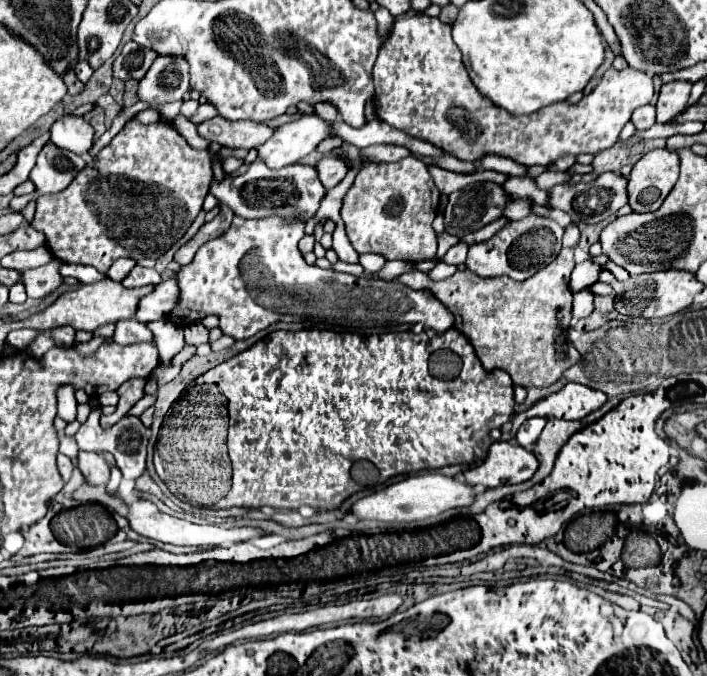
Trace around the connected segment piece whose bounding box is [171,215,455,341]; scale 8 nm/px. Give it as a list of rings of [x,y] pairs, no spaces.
[[[233,217],[229,231],[207,241],[195,259],[175,273],[179,303],[171,321],[179,327],[193,325],[207,315],[219,317],[223,335],[235,341],[249,339],[277,321],[305,321],[309,317],[331,319],[347,327],[385,327],[391,323],[423,323],[427,329],[445,333],[453,327],[453,313],[425,291],[413,291],[399,281],[353,277],[333,269],[305,263],[297,243],[305,235],[305,223],[283,223],[279,217],[241,219]]]

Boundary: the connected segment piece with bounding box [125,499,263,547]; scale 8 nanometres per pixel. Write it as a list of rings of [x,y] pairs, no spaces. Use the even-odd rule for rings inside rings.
[[[137,499],[133,503],[127,505],[127,521],[129,525],[133,527],[133,531],[137,531],[137,535],[141,537],[147,537],[147,539],[153,539],[153,541],[161,541],[161,543],[171,543],[171,545],[193,545],[193,547],[207,547],[207,545],[223,545],[223,547],[229,547],[229,535],[233,531],[233,543],[241,543],[241,541],[249,541],[253,537],[259,537],[263,535],[263,531],[259,529],[251,529],[251,527],[241,527],[241,529],[219,529],[219,527],[201,527],[197,523],[191,523],[191,521],[185,521],[185,519],[179,519],[179,517],[171,517],[171,515],[165,515],[161,513],[149,499]],[[201,531],[211,531],[211,537],[213,541],[209,543],[209,537],[205,537]]]

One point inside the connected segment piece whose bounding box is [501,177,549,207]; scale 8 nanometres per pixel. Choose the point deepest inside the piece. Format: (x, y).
(519, 186)

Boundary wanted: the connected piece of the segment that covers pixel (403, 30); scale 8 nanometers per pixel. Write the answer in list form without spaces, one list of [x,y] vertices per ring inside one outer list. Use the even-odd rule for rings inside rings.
[[[423,13],[411,17],[399,17],[393,25],[389,41],[379,51],[377,63],[373,67],[375,81],[375,113],[381,121],[397,127],[417,139],[423,139],[445,153],[461,159],[461,161],[479,161],[485,155],[501,155],[509,157],[521,165],[543,165],[549,167],[555,159],[563,155],[579,155],[579,153],[599,153],[615,145],[623,125],[631,119],[631,113],[647,105],[653,99],[653,79],[641,71],[625,67],[621,71],[607,69],[601,77],[599,85],[575,105],[561,101],[547,105],[531,115],[509,115],[509,111],[493,105],[473,87],[465,65],[461,63],[461,51],[453,43],[451,25],[441,23],[437,17],[427,17]]]

